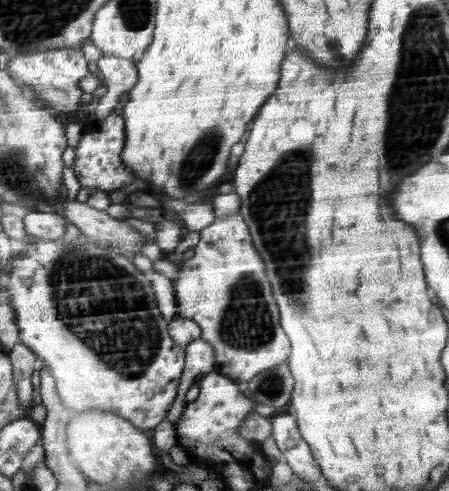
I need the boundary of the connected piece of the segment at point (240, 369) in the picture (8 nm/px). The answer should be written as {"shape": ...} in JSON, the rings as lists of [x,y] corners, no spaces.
{"shape":[[[240,212],[220,220],[217,218],[212,226],[202,230],[201,241],[194,248],[195,255],[184,262],[180,278],[175,285],[180,316],[192,319],[201,325],[203,339],[211,342],[216,349],[215,370],[235,381],[248,382],[260,371],[284,364],[291,354],[290,342],[280,324],[278,305],[272,298],[268,272],[264,272],[263,258],[260,258],[253,245],[248,223],[242,218]]]}

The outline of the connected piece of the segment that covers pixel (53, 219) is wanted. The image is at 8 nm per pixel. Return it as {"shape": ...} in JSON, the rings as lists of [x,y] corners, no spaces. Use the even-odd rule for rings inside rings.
{"shape":[[[30,211],[25,217],[25,225],[35,238],[60,240],[68,232],[66,217],[46,211]]]}

